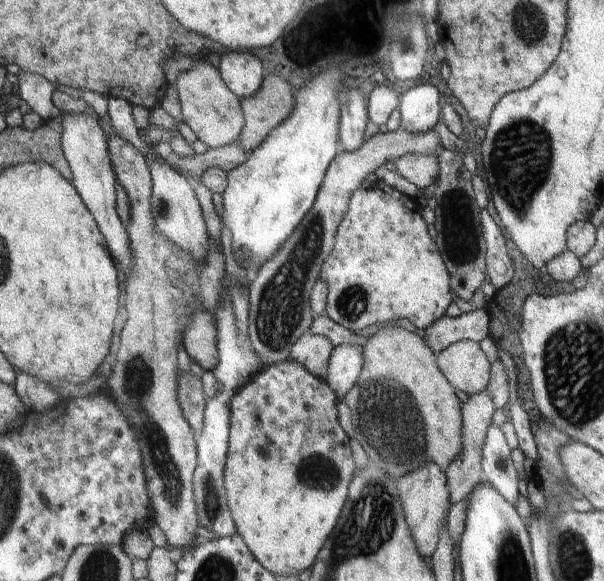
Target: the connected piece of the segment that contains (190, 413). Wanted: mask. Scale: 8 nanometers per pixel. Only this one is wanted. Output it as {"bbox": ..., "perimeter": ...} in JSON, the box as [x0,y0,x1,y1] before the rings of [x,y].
{"bbox":[178,371,209,436],"perimeter":[[[179,371],[178,383],[178,401],[187,420],[194,428],[195,435],[198,436],[203,430],[206,402],[209,398],[203,394],[201,379],[193,376],[190,371],[187,373]]]}

